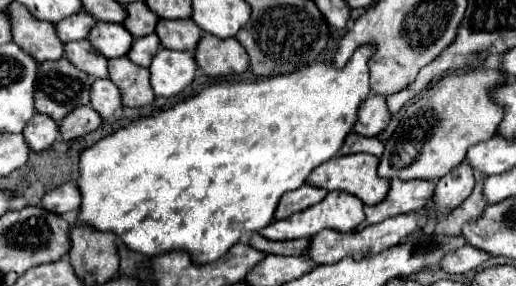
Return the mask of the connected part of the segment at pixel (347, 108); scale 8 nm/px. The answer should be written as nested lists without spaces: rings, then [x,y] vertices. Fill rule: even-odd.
[[[364,45],[364,47],[356,49],[356,53],[344,65],[344,69],[336,69],[334,65],[326,65],[326,63],[314,63],[314,65],[308,65],[300,71],[270,77],[270,79],[256,81],[256,83],[224,83],[224,85],[216,83],[216,85],[210,85],[204,91],[200,91],[196,97],[178,103],[176,107],[172,107],[168,111],[138,119],[138,121],[130,123],[128,127],[118,129],[116,133],[100,139],[92,147],[84,149],[80,155],[78,189],[82,195],[82,203],[80,203],[80,213],[78,213],[76,225],[88,225],[88,227],[94,227],[96,231],[110,231],[128,249],[142,253],[146,257],[154,257],[154,255],[170,253],[170,251],[186,251],[192,257],[192,261],[200,263],[200,265],[220,259],[242,237],[242,231],[264,229],[274,219],[274,211],[276,211],[280,197],[286,191],[298,189],[306,181],[306,177],[310,175],[310,171],[314,167],[318,167],[320,163],[328,161],[330,157],[334,157],[338,153],[338,147],[342,147],[346,135],[352,131],[352,123],[356,123],[356,107],[360,107],[362,99],[368,97],[368,93],[370,93],[368,59],[372,53],[374,53],[374,45]]]

